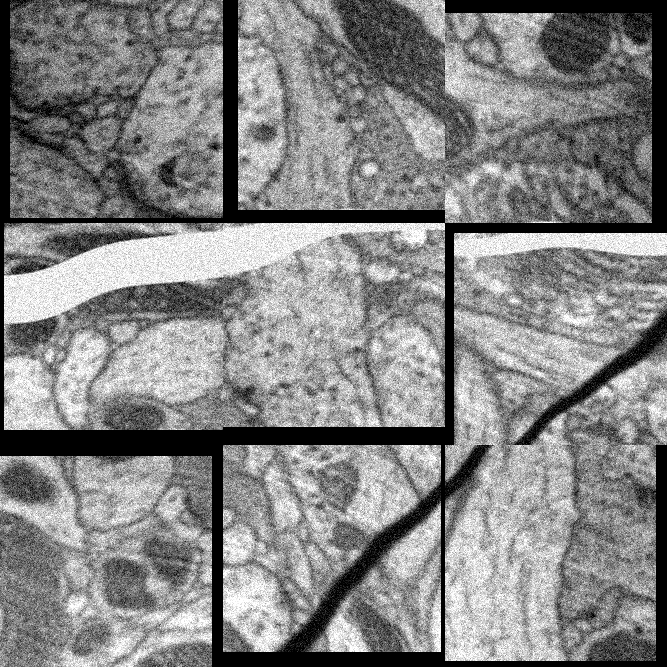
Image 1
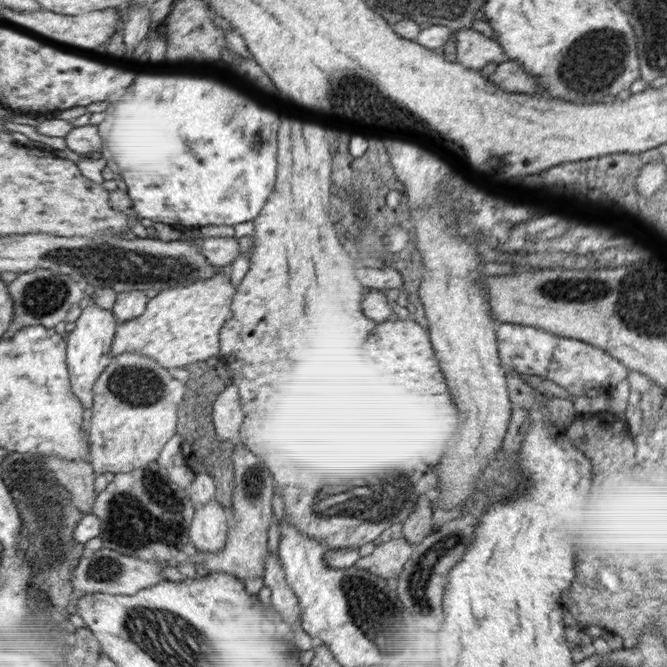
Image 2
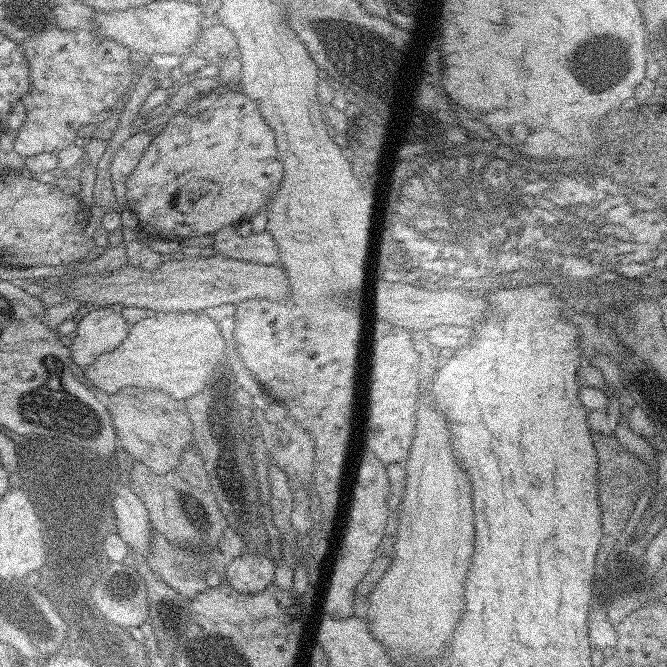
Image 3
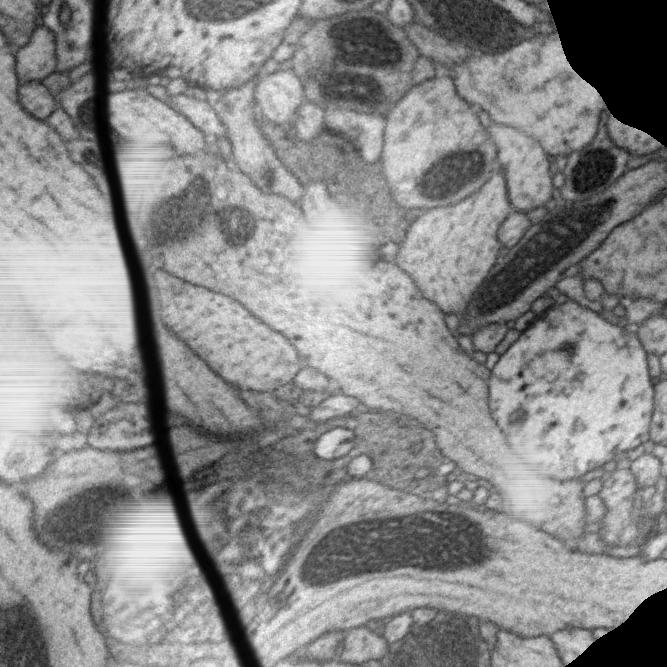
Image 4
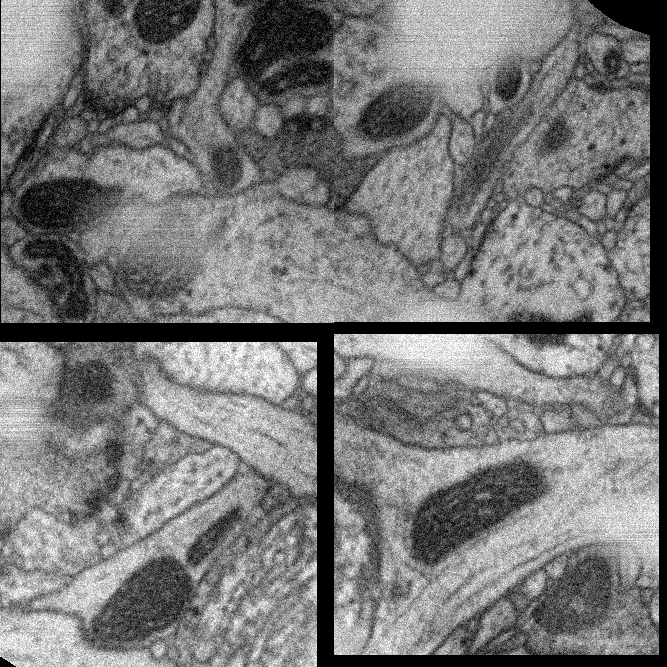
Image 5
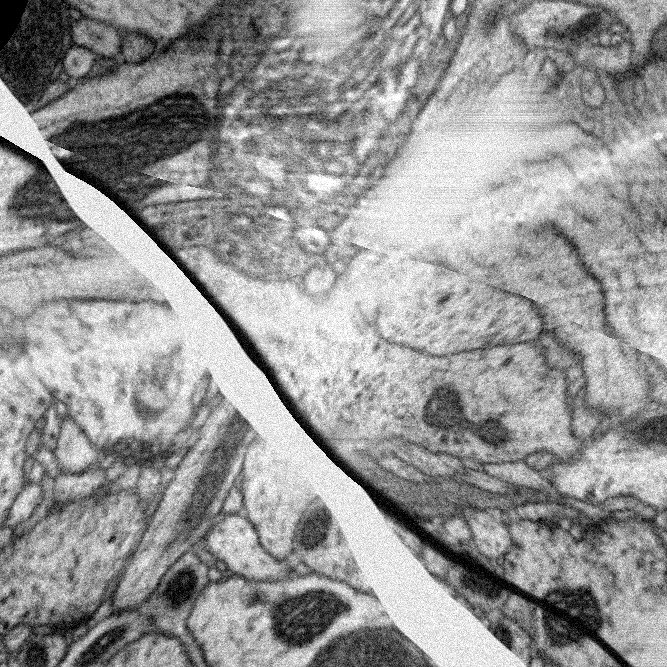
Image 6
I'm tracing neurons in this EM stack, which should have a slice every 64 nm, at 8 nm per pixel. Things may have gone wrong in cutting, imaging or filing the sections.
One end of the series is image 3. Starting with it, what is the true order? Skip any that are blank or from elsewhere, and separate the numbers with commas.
3, 6, 1, 4, 2, 5

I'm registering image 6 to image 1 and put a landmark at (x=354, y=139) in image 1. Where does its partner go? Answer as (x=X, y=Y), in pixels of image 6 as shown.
(x=185, y=247)

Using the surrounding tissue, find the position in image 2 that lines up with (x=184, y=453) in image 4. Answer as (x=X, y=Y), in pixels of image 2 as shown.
(x=504, y=296)

